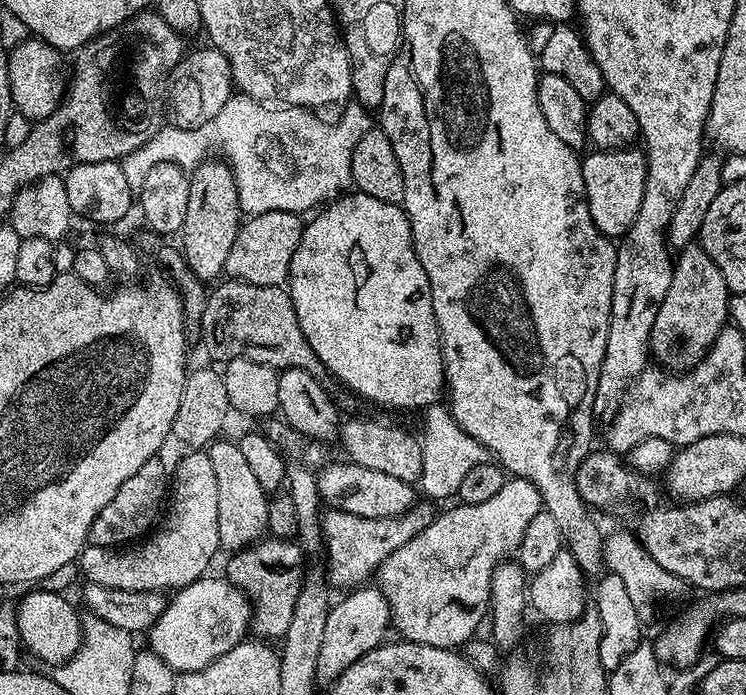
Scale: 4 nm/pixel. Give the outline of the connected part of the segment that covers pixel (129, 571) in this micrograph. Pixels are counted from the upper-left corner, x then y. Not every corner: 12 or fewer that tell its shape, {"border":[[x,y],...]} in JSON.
{"border":[[207,451],[170,476],[166,515],[123,548],[89,543],[87,583],[167,593],[211,569],[218,482]]}

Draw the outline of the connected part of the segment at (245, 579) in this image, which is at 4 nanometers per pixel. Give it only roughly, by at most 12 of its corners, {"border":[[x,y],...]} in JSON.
{"border":[[264,538],[223,575],[252,601],[251,635],[279,641],[300,593],[302,553]]}

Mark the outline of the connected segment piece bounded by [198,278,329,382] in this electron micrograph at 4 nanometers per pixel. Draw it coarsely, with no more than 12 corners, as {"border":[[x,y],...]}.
{"border":[[221,279],[198,329],[210,359],[326,366],[283,287]]}

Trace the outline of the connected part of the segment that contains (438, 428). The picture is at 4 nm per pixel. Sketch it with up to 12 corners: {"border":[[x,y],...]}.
{"border":[[443,403],[423,409],[419,491],[455,497],[486,446]]}

